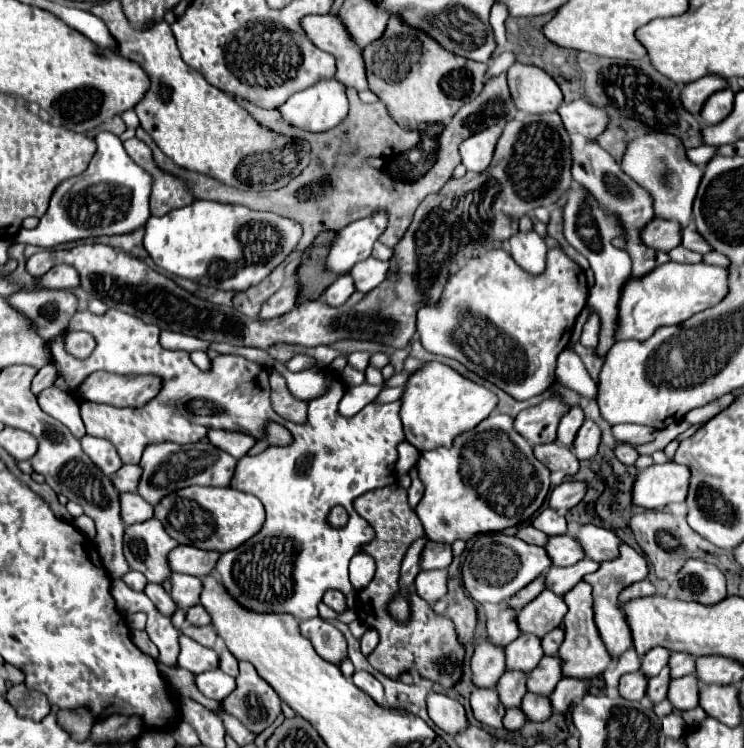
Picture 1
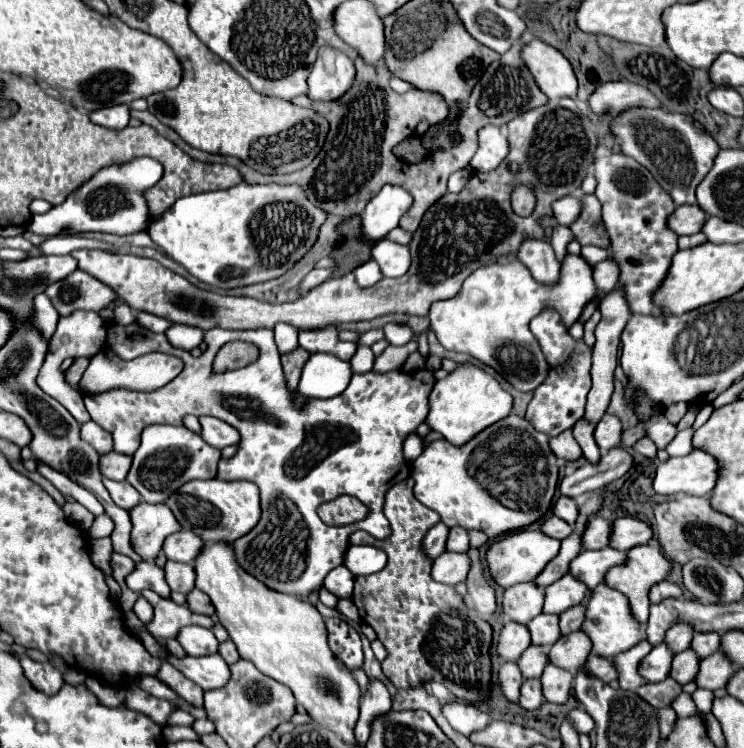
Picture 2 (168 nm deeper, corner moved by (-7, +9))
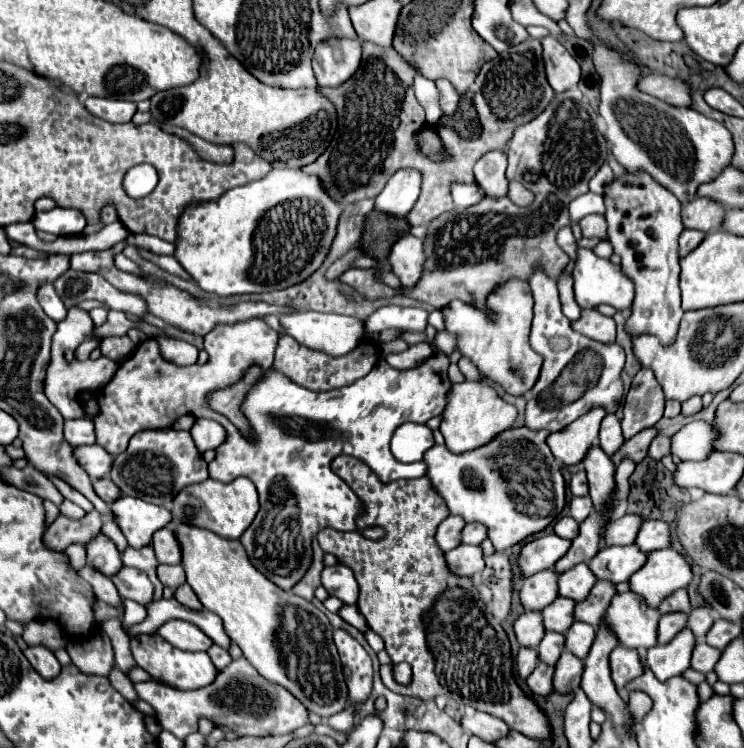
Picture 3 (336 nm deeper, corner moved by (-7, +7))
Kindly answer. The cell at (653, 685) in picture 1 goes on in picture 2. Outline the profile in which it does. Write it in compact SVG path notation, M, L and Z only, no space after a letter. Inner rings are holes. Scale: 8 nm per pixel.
M686 649L682 653L678 653L672 659L672 669L670 669L670 677L674 681L678 681L680 685L690 683L696 675L696 665L700 663L700 659L696 657L696 653L692 649Z

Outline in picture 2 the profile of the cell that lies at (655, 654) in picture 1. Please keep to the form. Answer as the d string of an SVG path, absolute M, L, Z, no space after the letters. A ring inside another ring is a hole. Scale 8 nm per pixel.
M676 623L672 629L668 629L664 643L672 649L672 653L680 653L680 651L684 651L684 649L690 647L692 635L694 635L694 633L692 633L692 627L690 627L690 625Z

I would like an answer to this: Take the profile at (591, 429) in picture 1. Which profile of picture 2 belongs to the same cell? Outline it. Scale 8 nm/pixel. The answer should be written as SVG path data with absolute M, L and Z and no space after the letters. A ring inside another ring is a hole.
M604 413L604 417L598 421L596 429L594 429L594 439L600 447L600 453L608 453L612 447L616 447L620 443L620 435L622 435L622 425L620 419L614 415Z

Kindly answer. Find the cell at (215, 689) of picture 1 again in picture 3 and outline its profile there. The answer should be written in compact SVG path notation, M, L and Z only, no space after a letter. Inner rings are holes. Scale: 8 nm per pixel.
M134 635L130 639L130 651L132 657L136 659L136 665L142 667L152 679L172 685L176 689L200 689L206 687L208 683L212 683L212 679L216 677L216 669L212 667L212 661L208 659L206 653L190 653L190 651L182 651L172 647L166 639L160 639L160 635Z

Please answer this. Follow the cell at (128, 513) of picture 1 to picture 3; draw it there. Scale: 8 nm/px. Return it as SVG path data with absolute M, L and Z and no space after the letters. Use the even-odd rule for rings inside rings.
M108 477L92 481L92 487L94 487L96 495L98 495L102 501L106 501L108 505L112 505L112 503L122 495L122 493L120 493L120 489L118 489L118 487L108 479Z

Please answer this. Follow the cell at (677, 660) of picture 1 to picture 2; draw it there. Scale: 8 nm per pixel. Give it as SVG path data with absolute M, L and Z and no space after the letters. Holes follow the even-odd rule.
M696 633L692 643L690 643L690 647L696 651L696 655L700 659L712 655L718 649L718 645L720 645L720 635L718 633L706 633L706 635L704 633Z

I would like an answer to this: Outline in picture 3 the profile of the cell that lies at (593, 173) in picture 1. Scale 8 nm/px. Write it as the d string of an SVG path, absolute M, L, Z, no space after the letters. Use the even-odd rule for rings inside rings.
M626 173L614 179L606 187L604 199L608 241L612 243L614 253L622 257L624 273L636 285L632 315L626 321L626 333L630 337L654 335L662 345L672 345L684 315L678 289L678 235L684 229L680 217L680 201L676 195L660 187L648 173Z

